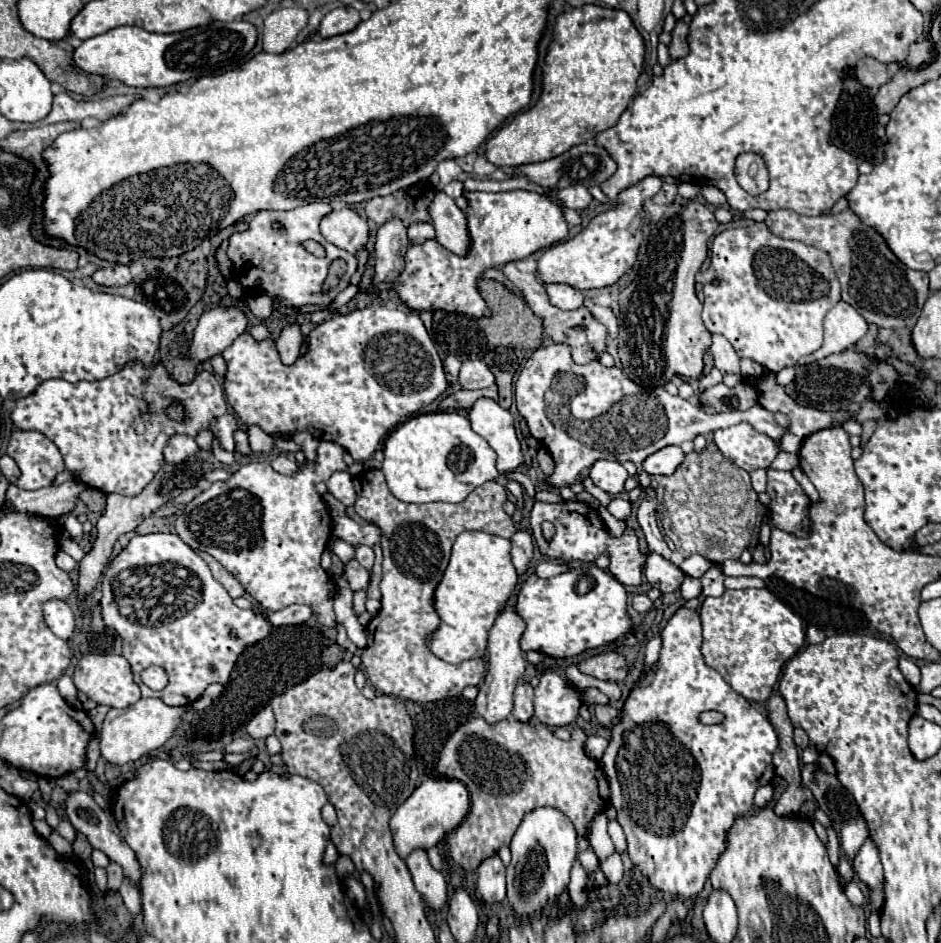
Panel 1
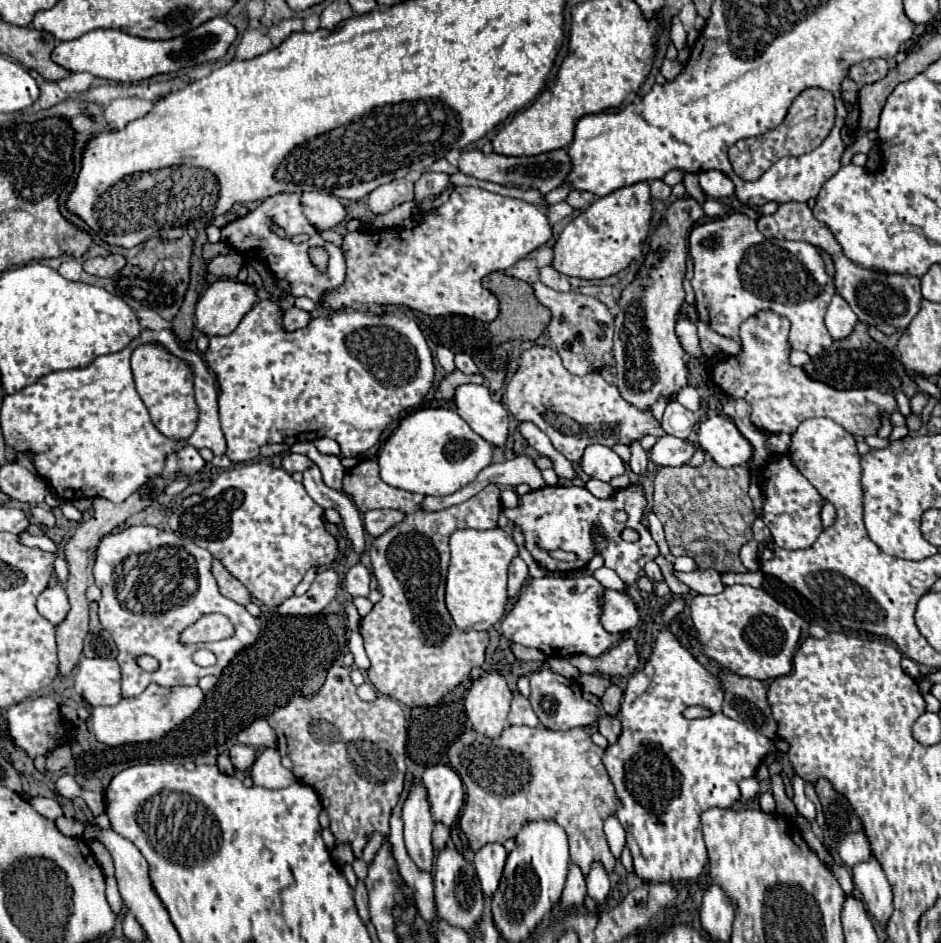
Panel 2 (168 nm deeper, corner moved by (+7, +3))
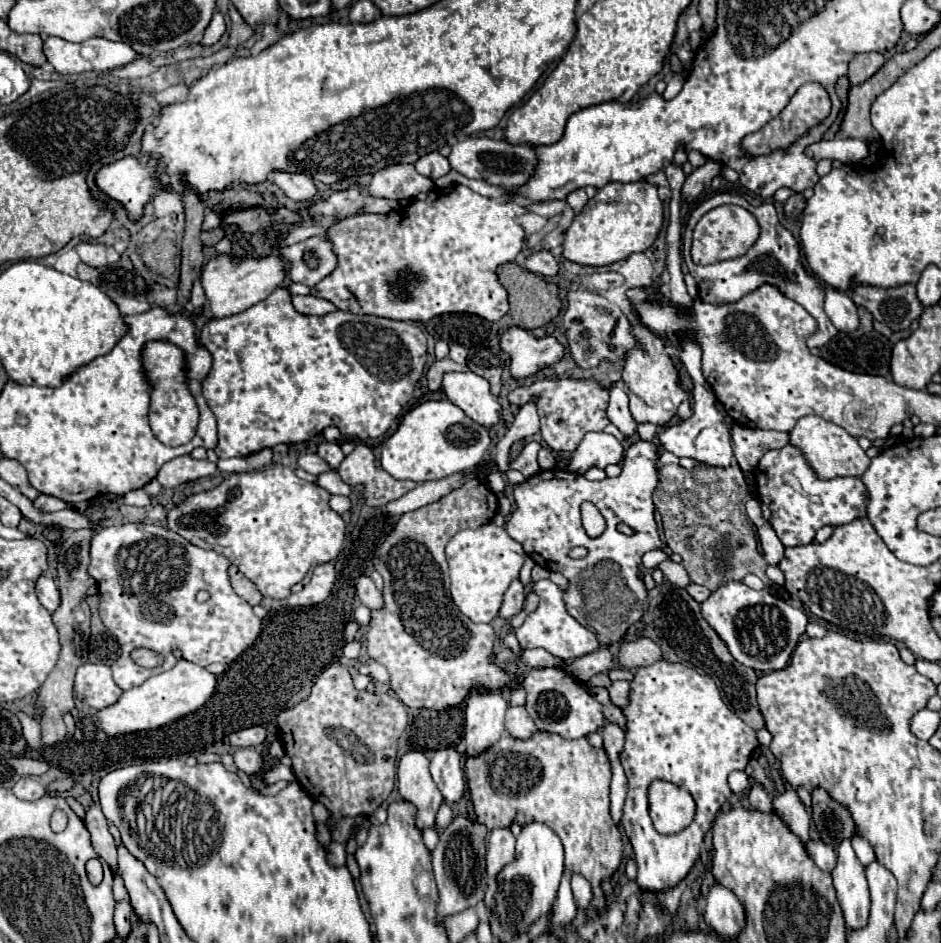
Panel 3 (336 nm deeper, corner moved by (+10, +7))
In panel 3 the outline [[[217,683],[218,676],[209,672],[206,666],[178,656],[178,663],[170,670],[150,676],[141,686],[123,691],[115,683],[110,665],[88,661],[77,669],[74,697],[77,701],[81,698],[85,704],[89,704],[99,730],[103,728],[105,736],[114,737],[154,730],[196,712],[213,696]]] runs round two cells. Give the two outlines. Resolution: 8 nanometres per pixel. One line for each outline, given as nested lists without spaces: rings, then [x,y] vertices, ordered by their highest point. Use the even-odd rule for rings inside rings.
[[[178,656],[178,663],[173,668],[150,676],[141,686],[124,690],[115,704],[96,711],[94,718],[99,730],[103,728],[103,734],[108,737],[154,730],[203,707],[215,693],[217,683],[218,676],[209,672],[206,666],[194,664],[185,657]]]
[[[86,662],[79,666],[74,681],[74,697],[91,706],[92,712],[112,706],[123,694],[113,679],[110,665]]]

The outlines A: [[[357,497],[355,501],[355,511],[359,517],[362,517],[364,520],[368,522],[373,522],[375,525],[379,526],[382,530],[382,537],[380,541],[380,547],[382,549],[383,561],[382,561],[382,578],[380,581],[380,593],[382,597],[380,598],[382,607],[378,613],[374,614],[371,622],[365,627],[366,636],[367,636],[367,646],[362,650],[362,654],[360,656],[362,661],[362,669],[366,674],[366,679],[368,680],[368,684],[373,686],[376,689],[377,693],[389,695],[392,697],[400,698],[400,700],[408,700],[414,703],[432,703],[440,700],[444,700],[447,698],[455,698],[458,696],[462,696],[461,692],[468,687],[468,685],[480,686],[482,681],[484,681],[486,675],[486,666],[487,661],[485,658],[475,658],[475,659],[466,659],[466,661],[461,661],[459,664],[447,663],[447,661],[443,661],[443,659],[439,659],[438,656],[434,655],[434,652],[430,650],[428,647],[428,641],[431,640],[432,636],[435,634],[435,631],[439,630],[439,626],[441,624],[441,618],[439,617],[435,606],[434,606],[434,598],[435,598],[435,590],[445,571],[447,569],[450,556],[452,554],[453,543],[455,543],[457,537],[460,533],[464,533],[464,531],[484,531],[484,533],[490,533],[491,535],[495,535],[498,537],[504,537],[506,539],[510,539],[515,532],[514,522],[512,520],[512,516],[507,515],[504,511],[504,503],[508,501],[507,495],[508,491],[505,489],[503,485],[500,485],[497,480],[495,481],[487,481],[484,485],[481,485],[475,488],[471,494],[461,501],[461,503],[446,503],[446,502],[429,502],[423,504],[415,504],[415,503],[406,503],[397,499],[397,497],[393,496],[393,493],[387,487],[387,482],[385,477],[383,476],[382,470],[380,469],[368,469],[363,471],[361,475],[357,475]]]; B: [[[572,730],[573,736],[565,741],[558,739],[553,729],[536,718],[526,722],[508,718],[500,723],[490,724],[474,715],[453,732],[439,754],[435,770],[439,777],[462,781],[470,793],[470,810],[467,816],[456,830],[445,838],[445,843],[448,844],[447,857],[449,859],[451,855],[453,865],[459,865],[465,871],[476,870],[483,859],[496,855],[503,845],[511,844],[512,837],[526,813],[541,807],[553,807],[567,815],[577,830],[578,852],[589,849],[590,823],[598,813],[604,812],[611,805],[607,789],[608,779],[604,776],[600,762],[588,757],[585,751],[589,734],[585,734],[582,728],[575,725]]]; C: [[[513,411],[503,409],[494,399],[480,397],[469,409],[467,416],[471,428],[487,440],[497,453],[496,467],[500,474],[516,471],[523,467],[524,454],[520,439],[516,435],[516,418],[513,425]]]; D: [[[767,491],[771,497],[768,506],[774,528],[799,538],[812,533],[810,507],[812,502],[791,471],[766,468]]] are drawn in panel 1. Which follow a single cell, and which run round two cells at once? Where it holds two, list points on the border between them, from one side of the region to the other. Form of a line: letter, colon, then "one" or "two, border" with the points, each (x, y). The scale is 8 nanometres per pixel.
A: one
B: one
C: one
D: one

